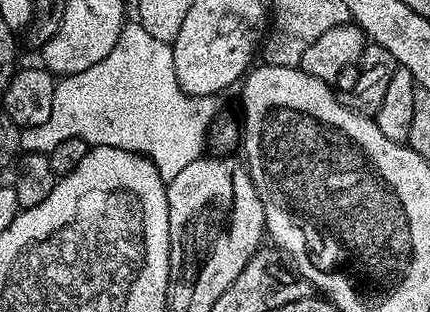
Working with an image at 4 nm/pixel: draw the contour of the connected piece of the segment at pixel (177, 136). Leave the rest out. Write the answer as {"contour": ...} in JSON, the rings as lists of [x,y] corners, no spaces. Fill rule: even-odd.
{"contour":[[[128,20],[118,36],[118,44],[114,44],[106,60],[98,60],[98,64],[94,64],[94,68],[86,68],[86,72],[63,75],[57,81],[50,120],[29,130],[21,129],[19,149],[29,154],[47,155],[54,148],[58,148],[62,140],[80,138],[89,147],[109,146],[144,154],[167,180],[178,176],[178,172],[182,172],[186,164],[205,153],[204,142],[206,146],[210,138],[210,127],[217,121],[216,113],[220,110],[216,102],[218,101],[215,97],[196,98],[184,92],[175,75],[171,45],[150,36],[150,32],[146,32],[146,28],[142,28],[139,21]]]}

